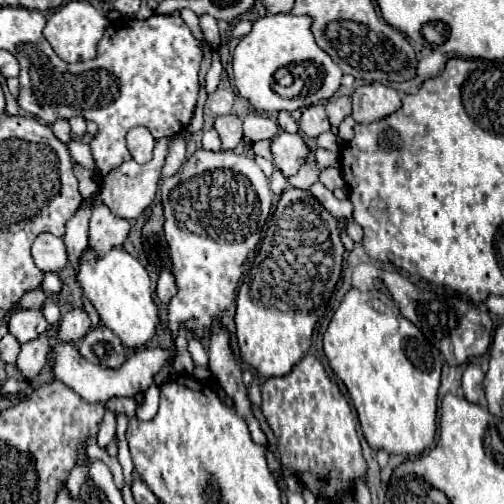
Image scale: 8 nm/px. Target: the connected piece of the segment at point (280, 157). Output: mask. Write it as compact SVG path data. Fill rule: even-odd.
M280 133L280 135L272 137L270 147L272 147L272 165L284 177L296 175L296 171L300 169L304 159L310 155L308 145L304 143L304 139L298 133L294 133L294 135Z

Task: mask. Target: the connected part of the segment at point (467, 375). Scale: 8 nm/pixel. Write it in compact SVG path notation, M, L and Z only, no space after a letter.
M470 363L462 375L462 389L464 389L464 397L472 403L480 403L484 405L484 387L482 387L482 381L484 381L484 371L476 365L476 363Z

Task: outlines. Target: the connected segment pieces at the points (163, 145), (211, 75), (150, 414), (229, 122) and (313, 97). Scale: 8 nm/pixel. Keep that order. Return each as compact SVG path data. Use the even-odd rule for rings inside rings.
M168 137L158 139L156 141L156 149L154 149L154 157L148 163L136 163L134 159L124 161L120 167L112 169L104 181L102 181L102 189L100 189L100 197L104 201L104 205L118 217L124 219L136 219L138 215L144 213L146 207L150 207L150 203L154 201L156 189L158 189L158 181L160 181L160 169L166 157L166 149L168 149Z
M214 51L214 61L212 61L212 67L206 75L206 93L214 93L216 87L218 87L218 81L220 81L220 71L222 71L222 63L220 63L220 55L218 51Z
M151 386L145 393L144 403L136 411L135 418L142 421L152 420L158 411L159 397L160 386Z
M236 115L216 117L214 129L220 135L222 149L234 149L242 141L242 119Z
M278 13L278 15L266 15L260 17L252 31L248 35L244 35L232 55L232 73L234 73L234 85L238 89L238 93L248 99L252 103L252 107L272 113L272 111L288 111L293 112L294 109L300 107L308 107L314 103L320 103L322 99L330 99L336 89L340 87L340 79L342 79L342 71L340 67L316 45L314 35L310 31L310 17L296 17L296 15L288 15L288 13ZM298 61L312 61L316 65L324 67L324 89L310 93L310 95L296 96L292 99L284 99L280 97L272 85L274 85L274 73L280 67L286 67L290 63L298 63Z

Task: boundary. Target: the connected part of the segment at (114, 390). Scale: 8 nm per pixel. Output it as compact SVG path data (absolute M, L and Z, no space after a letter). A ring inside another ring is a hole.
M54 343L52 345L52 371L58 381L68 385L72 391L76 391L84 401L90 403L106 403L112 397L134 397L138 391L146 391L154 379L154 375L162 369L166 361L176 357L176 351L170 349L144 349L128 355L126 363L118 369L106 369L96 363L90 363L84 359L74 343Z

